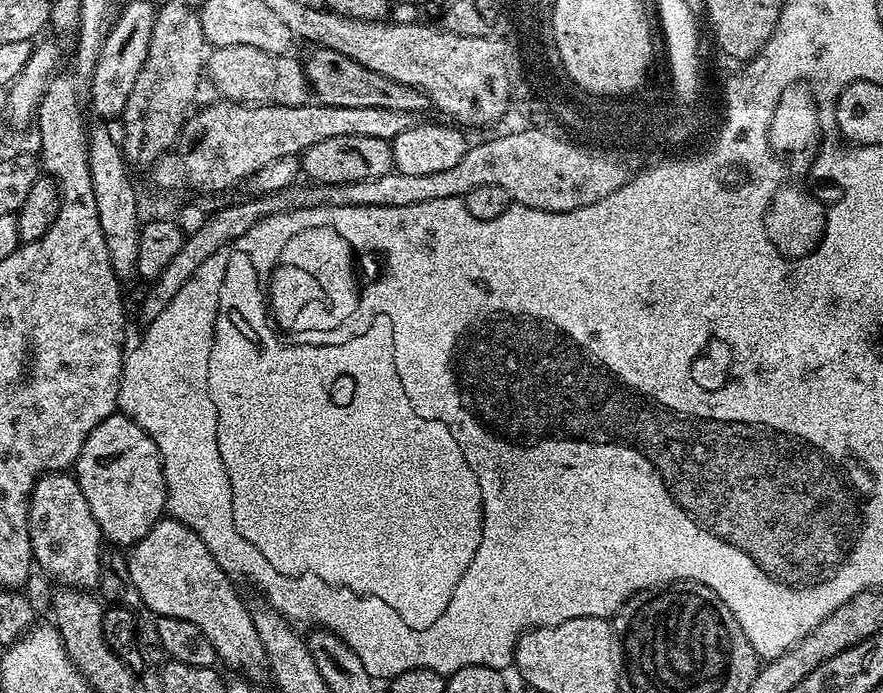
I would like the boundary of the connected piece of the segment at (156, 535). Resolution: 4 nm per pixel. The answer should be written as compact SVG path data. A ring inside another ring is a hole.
M162 518L146 538L131 545L126 557L130 578L149 611L156 616L194 622L194 626L210 638L210 646L214 646L216 659L221 665L241 668L244 674L262 668L265 663L262 638L258 638L258 630L254 630L245 597L236 593L233 577L227 576L222 566L214 562L214 554L206 550L206 542L202 542L190 526Z

